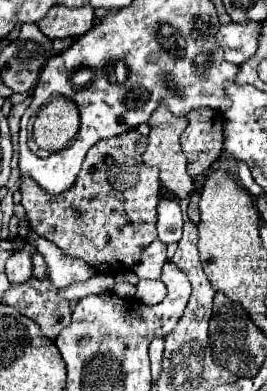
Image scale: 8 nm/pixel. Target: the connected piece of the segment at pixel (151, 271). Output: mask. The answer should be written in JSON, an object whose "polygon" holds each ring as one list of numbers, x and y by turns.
{"polygon":[[154,240,148,248,144,248,140,260,132,266,132,272,138,278,158,280,164,260,166,260,166,244,162,244,160,240]]}

